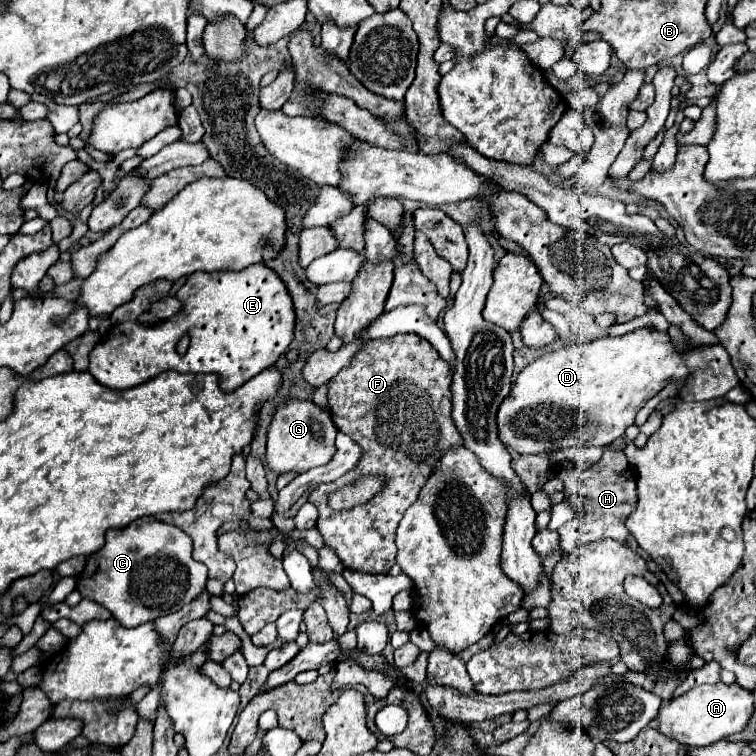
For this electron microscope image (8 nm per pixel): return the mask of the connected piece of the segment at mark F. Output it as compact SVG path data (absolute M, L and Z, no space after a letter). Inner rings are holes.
M413 333L395 335L391 339L375 339L367 341L361 351L357 351L347 367L343 367L331 381L329 381L329 403L331 403L331 417L339 431L347 433L357 445L363 449L363 457L359 465L337 481L317 485L309 493L309 501L319 509L317 529L321 531L325 545L337 551L339 559L347 569L363 571L363 573L389 573L395 565L395 529L403 517L403 513L413 505L421 487L435 471L435 463L439 457L455 445L463 445L459 431L451 419L451 367L439 359L435 347ZM381 473L387 477L387 489L373 497L367 505L353 507L349 511L333 511L327 505L327 493L343 487L351 479L359 479L361 475Z

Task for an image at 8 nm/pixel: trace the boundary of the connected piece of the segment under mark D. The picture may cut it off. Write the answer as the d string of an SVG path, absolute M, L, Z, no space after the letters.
M641 327L625 335L605 335L595 341L577 341L569 347L541 355L517 375L511 395L501 403L497 413L499 439L505 447L515 449L517 453L541 453L571 445L607 445L625 435L625 429L633 425L639 409L667 383L683 383L677 393L681 401L705 401L729 393L731 387L739 383L739 377L723 345L691 347L685 343L683 349L677 349L667 333L649 327Z

